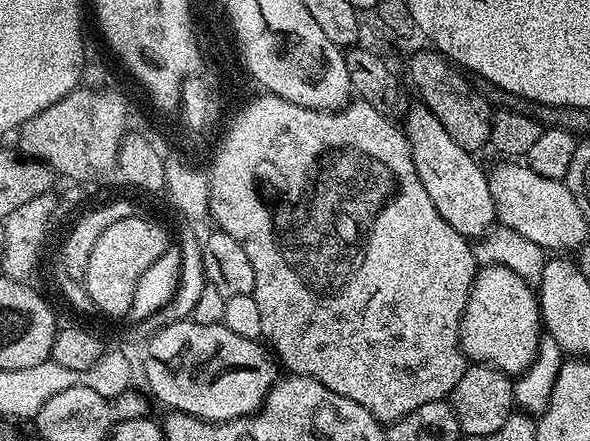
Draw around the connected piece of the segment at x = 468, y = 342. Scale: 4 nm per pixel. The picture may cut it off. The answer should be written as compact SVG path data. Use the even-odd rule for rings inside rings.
M483 267L477 273L466 312L460 321L460 347L464 350L465 359L493 366L509 376L520 376L534 362L541 335L537 291L508 267Z

